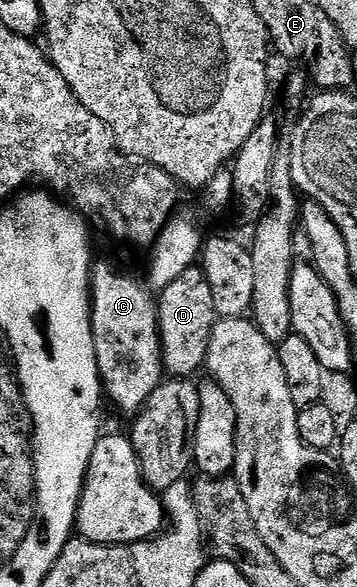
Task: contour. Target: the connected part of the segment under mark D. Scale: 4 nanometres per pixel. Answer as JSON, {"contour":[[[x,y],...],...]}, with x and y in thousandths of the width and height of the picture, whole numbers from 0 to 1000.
{"contour":[[[549,455],[457,492],[440,506],[445,530],[445,583],[457,593],[457,627],[482,644],[535,646],[580,618],[585,578],[605,550],[597,496],[566,457]]]}

